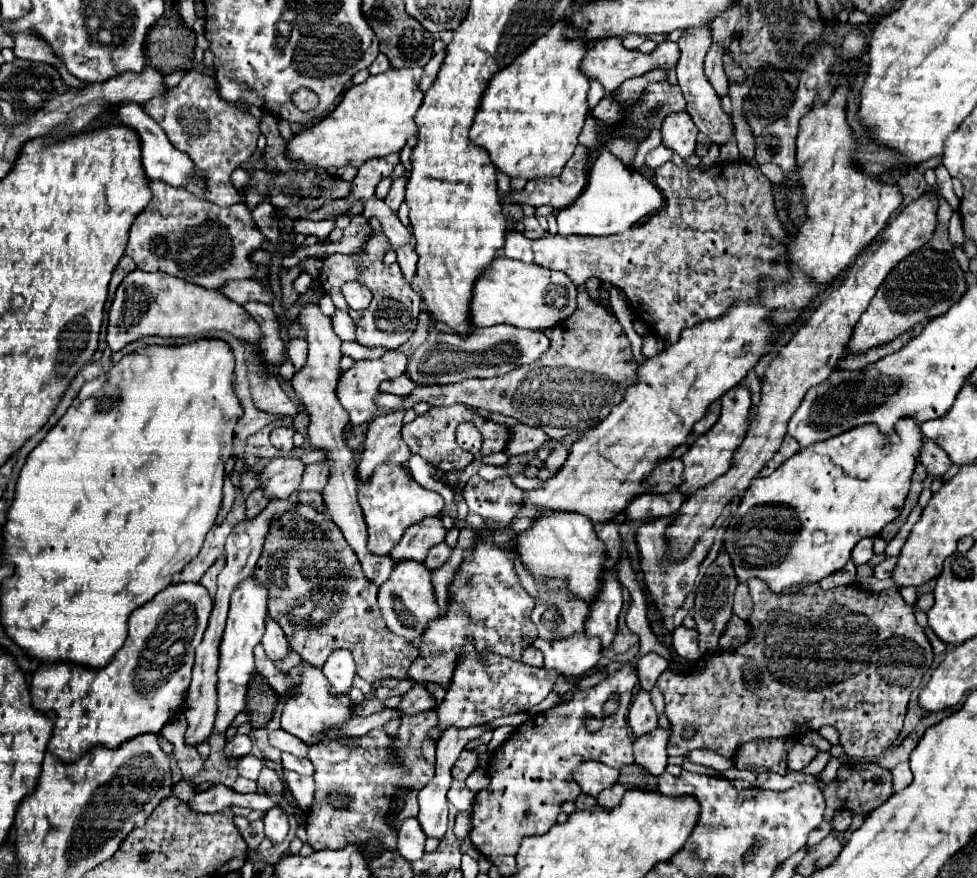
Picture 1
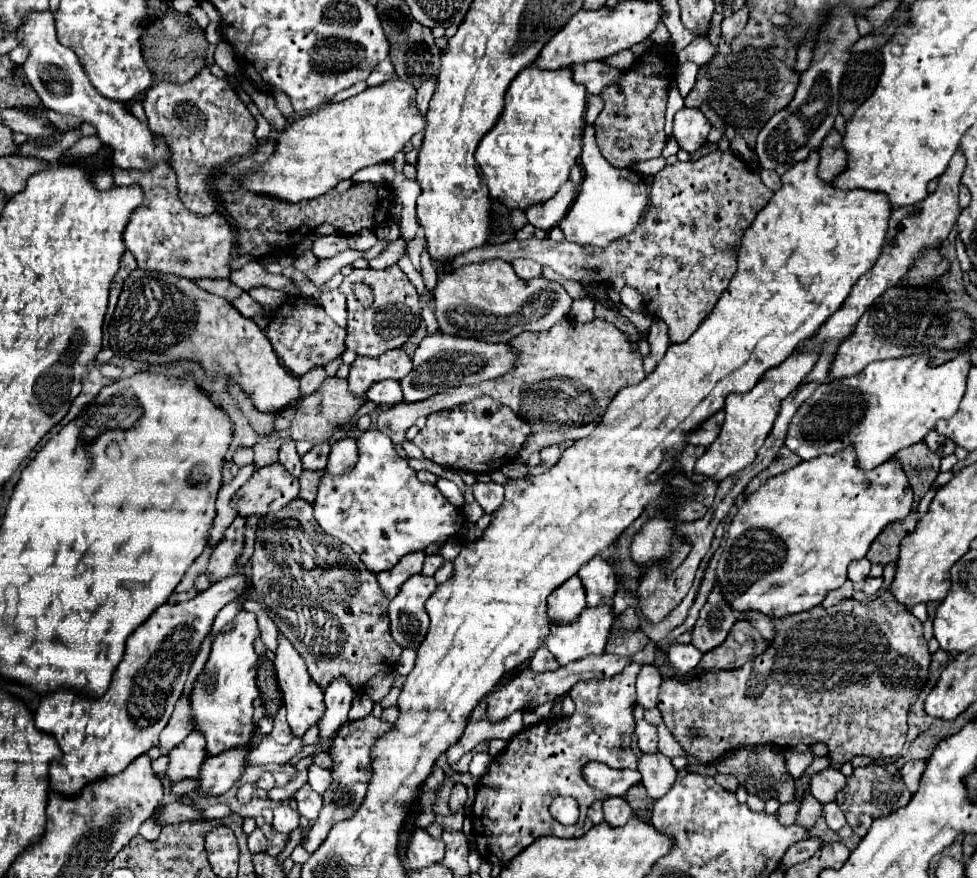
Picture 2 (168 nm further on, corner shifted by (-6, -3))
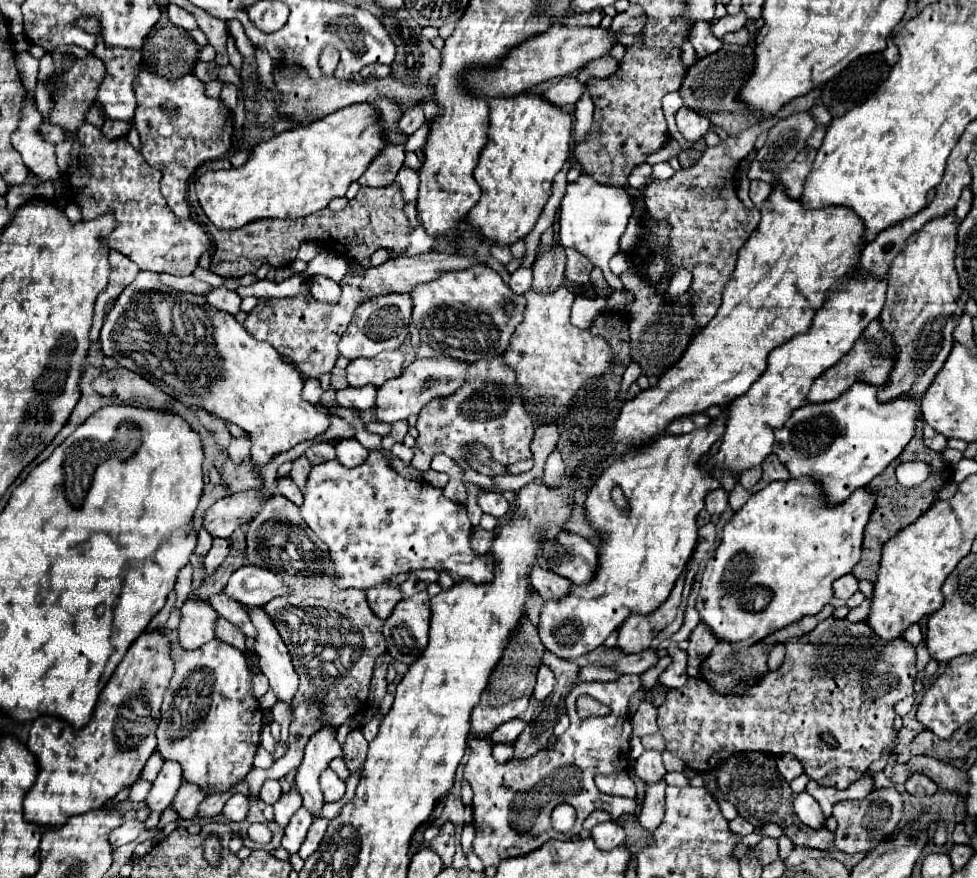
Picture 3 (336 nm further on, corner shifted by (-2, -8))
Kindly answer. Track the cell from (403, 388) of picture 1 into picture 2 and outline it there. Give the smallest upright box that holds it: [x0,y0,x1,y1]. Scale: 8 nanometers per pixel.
[366,380,402,406]

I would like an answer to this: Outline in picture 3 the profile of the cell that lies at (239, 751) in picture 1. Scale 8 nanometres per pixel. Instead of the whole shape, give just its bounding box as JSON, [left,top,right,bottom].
[172,781,206,819]

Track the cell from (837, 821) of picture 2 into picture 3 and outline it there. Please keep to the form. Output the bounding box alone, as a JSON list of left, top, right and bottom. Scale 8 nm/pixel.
[794,791,824,829]

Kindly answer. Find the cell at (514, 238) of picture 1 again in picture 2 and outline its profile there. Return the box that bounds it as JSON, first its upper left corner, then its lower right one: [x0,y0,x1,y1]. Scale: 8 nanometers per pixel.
[512,258,542,280]

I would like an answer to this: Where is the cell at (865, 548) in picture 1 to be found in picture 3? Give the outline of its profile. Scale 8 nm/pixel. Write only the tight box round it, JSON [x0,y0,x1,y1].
[832,573,858,599]

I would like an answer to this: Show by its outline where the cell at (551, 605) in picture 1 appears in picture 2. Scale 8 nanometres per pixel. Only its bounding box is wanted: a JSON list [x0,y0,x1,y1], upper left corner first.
[548,576,586,624]

